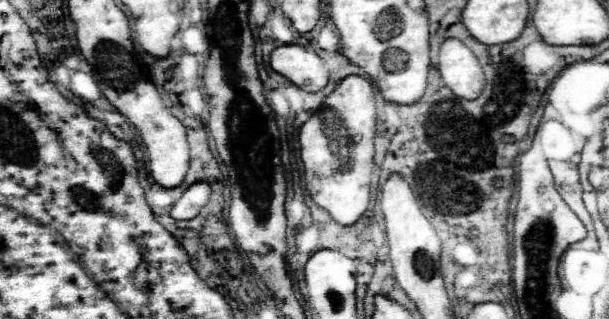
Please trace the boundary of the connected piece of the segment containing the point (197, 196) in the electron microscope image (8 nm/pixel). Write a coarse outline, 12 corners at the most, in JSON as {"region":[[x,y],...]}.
{"region":[[208,182],[192,184],[170,216],[192,220],[210,198]]}

